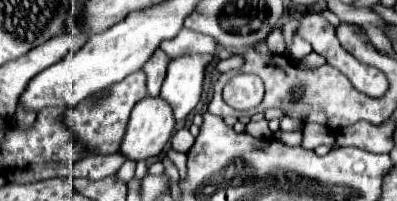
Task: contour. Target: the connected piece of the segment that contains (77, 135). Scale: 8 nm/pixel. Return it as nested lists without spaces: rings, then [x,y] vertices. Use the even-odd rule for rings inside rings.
[[[137,70],[133,74],[129,74],[125,80],[111,84],[107,94],[103,98],[87,98],[83,100],[77,108],[71,108],[63,114],[63,124],[71,128],[73,138],[77,142],[81,142],[91,154],[112,154],[119,150],[125,130],[127,130],[127,122],[131,114],[131,108],[143,100],[147,96],[147,88],[145,88],[145,72]]]

